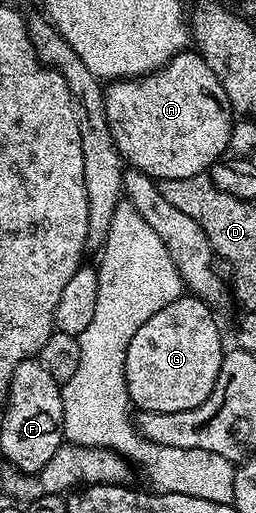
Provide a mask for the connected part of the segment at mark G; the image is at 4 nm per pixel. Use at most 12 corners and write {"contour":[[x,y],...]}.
{"contour":[[177,298],[126,353],[131,403],[208,400],[224,353],[215,311]]}

